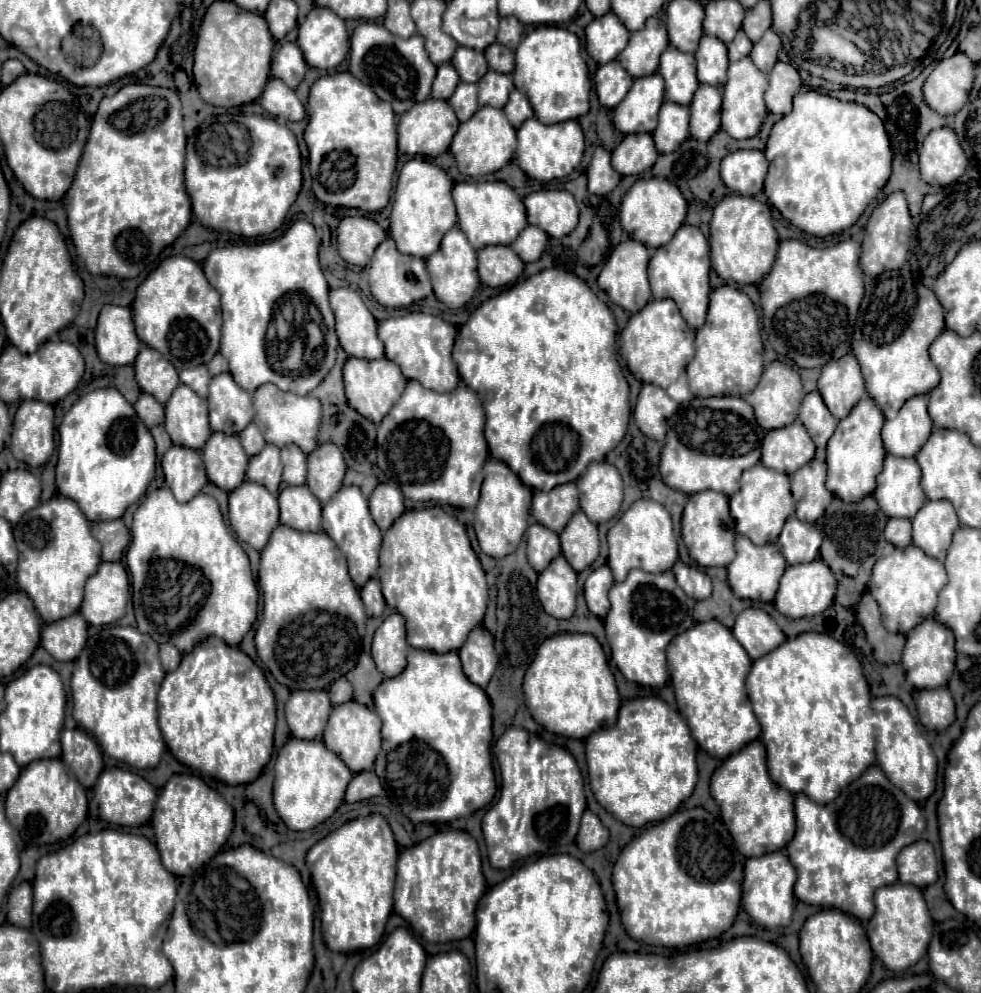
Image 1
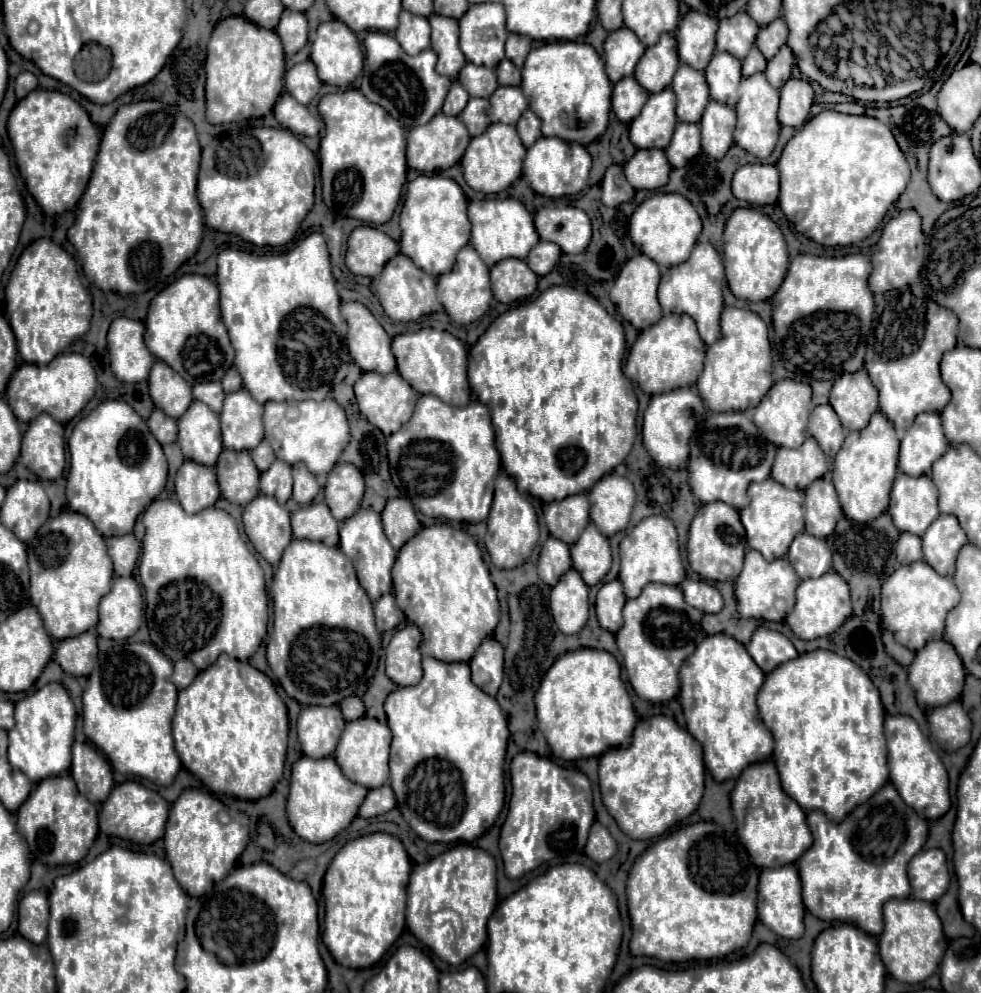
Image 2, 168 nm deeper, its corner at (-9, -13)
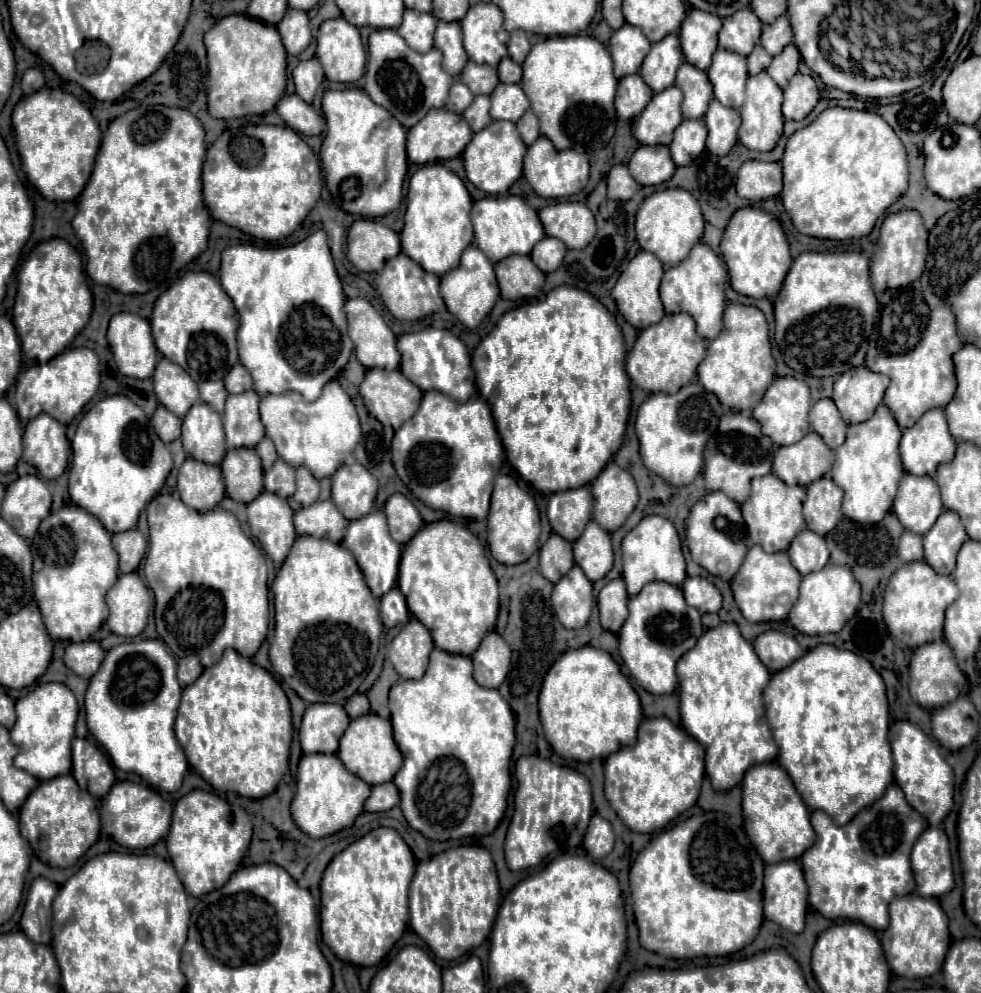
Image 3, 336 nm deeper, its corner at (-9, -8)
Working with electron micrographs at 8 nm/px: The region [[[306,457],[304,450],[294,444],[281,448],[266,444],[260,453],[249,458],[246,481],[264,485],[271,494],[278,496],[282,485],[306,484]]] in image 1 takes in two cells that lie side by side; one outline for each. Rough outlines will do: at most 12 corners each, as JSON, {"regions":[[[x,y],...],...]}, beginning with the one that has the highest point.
{"regions":[[[266,444],[250,457],[246,481],[278,496],[283,485],[280,447]],[[297,445],[280,448],[283,485],[306,484],[307,454]]]}

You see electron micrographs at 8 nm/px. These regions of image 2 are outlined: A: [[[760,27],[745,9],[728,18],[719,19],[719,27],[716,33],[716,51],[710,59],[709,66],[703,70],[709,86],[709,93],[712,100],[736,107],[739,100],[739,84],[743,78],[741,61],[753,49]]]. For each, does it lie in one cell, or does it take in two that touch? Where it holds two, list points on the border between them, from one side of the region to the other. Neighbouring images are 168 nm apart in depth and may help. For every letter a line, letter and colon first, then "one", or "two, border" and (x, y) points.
A: two, border (716, 50), (731, 53), (741, 60)

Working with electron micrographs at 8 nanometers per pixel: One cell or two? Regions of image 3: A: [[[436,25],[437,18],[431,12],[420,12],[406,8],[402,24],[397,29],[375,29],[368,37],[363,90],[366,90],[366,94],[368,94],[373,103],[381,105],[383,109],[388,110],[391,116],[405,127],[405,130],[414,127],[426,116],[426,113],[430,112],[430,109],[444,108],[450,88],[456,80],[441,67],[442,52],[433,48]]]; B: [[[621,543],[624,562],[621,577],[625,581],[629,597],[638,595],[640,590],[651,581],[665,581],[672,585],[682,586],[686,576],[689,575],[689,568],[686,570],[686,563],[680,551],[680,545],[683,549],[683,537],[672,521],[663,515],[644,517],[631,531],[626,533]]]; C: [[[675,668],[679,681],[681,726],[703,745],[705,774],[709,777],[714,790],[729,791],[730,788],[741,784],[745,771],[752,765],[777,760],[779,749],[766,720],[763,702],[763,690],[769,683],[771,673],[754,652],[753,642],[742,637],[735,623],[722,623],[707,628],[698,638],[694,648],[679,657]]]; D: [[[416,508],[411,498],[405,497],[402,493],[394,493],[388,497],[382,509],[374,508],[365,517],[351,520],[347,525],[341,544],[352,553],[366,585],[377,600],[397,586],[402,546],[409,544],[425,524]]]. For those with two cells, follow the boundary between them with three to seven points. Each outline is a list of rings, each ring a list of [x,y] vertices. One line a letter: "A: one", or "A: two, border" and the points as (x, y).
A: two, border (397, 29), (402, 39), (415, 51), (426, 52), (433, 48)
B: one
C: one
D: two, border (382, 509), (386, 517), (388, 532), (401, 547)

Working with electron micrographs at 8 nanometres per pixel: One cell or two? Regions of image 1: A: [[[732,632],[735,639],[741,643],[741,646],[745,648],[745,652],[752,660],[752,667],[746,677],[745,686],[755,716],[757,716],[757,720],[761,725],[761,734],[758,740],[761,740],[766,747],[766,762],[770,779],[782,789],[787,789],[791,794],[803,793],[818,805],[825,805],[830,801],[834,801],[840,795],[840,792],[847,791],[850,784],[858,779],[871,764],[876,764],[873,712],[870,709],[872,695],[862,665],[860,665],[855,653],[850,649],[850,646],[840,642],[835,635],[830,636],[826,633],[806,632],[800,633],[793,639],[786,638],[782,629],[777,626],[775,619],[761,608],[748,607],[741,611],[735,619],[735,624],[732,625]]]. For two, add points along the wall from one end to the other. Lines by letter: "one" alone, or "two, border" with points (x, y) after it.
A: two, border (786, 639), (771, 651), (752, 660)

